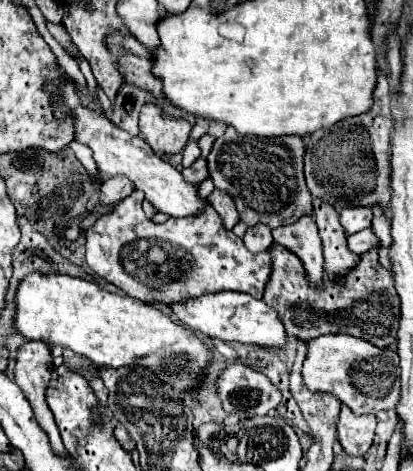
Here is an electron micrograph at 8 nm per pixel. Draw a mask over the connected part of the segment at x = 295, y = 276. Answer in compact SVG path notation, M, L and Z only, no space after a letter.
M271 246L269 254L273 258L273 276L269 278L269 284L265 288L265 296L262 299L273 310L277 310L289 336L295 336L299 340L311 340L311 338L323 336L323 334L351 334L357 338L365 338L375 346L395 344L395 338L397 338L397 292L393 288L393 274L387 268L379 266L379 262L377 262L377 248L373 248L373 252L361 256L359 266L353 268L353 276L349 276L349 280L345 280L347 284L345 284L345 288L341 288L341 292L337 292L337 288L329 288L329 280L323 282L321 290L309 288L309 284L305 280L305 270L301 270L301 262L289 250L285 250L281 246Z

